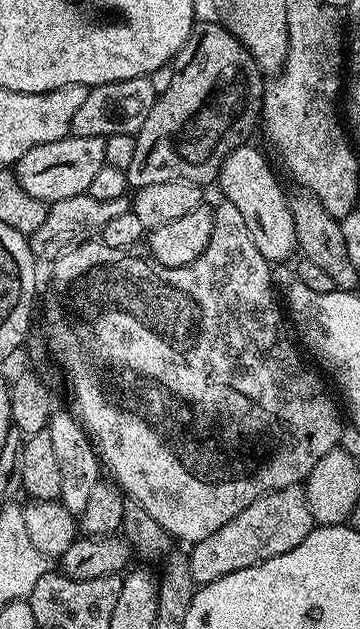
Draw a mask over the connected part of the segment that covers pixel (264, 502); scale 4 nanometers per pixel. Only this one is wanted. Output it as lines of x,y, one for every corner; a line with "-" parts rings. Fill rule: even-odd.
300,486
272,490
242,508
242,512
238,512
230,524
222,524
214,536
206,536
206,540
191,547
192,581
205,586
222,576
230,576
230,572
257,566
282,552
290,552
290,548
298,548
298,544
306,540
313,528
310,504

